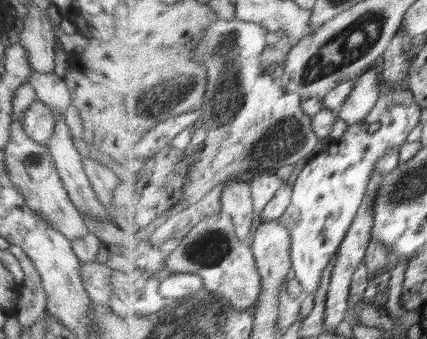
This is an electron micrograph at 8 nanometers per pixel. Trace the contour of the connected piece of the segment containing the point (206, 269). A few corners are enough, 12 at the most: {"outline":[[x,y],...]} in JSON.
{"outline":[[225,211],[168,255],[173,274],[201,275],[234,309],[255,311],[263,277]]}

